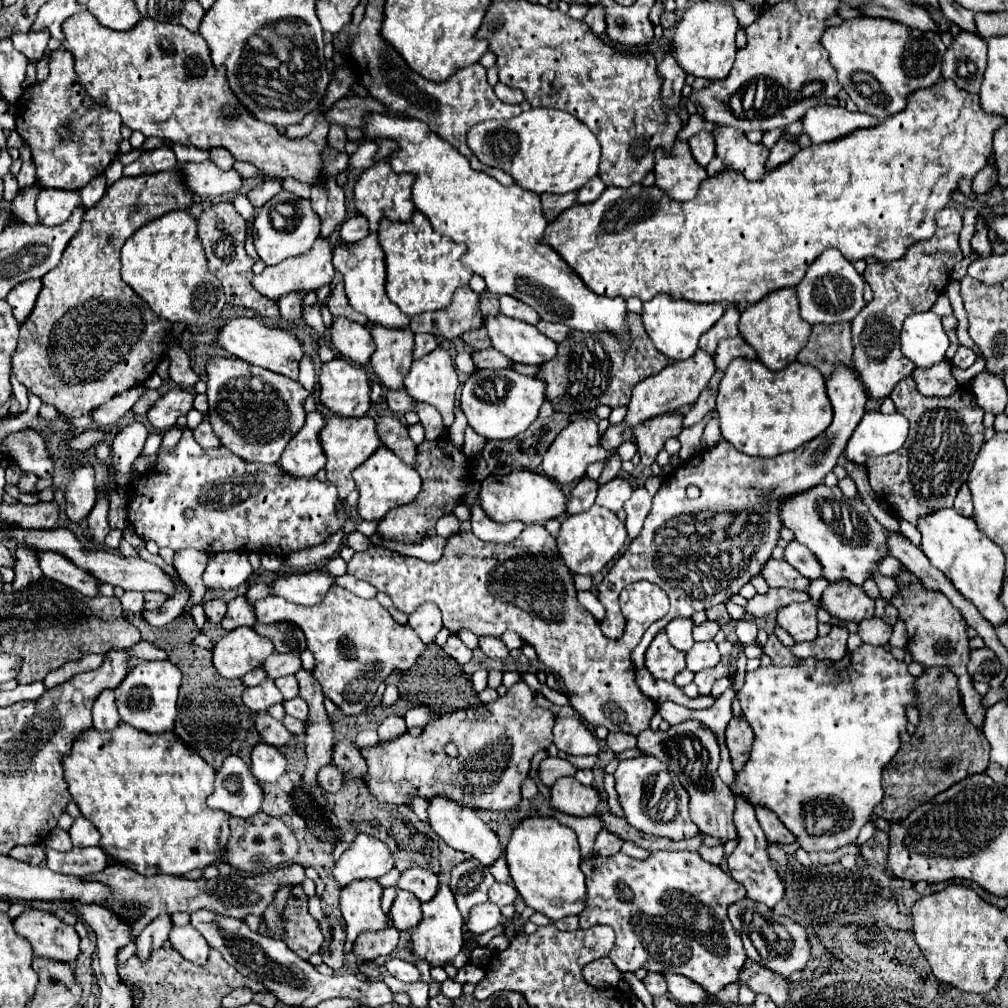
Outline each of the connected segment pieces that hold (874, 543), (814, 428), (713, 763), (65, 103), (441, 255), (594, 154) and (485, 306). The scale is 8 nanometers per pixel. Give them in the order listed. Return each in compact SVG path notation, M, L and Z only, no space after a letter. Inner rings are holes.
M812 486L804 492L786 496L780 500L780 520L794 532L800 544L806 544L824 568L828 582L846 578L854 584L862 584L866 578L876 574L876 562L888 554L882 526L868 512L860 498L848 500L838 486Z
M740 358L740 360L732 360L726 368L726 374L720 382L720 390L718 390L718 398L716 398L716 414L718 414L722 436L736 450L740 450L748 456L770 458L770 456L776 456L782 452L790 452L790 450L810 442L818 434L822 434L832 422L832 404L826 396L824 376L820 376L820 372L816 372L816 368L804 366L800 362L792 362L784 370L772 372L760 360Z
M686 720L682 724L670 726L668 732L660 732L660 730L652 732L648 728L638 734L638 748L650 756L660 758L666 764L682 762L682 772L676 772L676 774L692 798L690 812L692 812L692 820L700 828L700 832L704 832L708 836L716 836L722 842L736 838L736 826L732 822L734 792L718 776L720 748L718 748L718 742L716 742L712 730L706 724L702 724L698 720Z
M64 48L50 52L50 76L44 82L36 82L24 90L20 100L14 104L16 112L16 132L22 136L22 140L32 150L32 162L36 166L36 180L42 188L64 188L64 190L80 190L84 188L94 176L102 174L110 162L118 154L118 146L122 142L120 126L122 120L116 116L116 112L104 108L102 104L96 104L80 84L72 54Z
M420 210L404 224L380 220L378 238L386 254L386 294L408 316L448 308L456 288L466 286L474 274L462 264L462 256L468 250L466 244L450 244L450 238L438 234Z
M530 108L510 120L488 120L468 132L468 146L480 162L514 176L516 184L536 194L580 190L600 164L600 144L576 116L556 108Z
M484 292L484 294L480 294L482 296L482 310L486 312L486 316L498 316L500 314L500 300L498 298L494 298L494 296L490 296L492 292Z

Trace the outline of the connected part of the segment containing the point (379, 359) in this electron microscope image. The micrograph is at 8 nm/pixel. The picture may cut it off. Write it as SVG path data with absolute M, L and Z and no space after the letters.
M372 324L372 338L376 342L376 352L370 358L372 370L378 374L380 382L390 390L402 388L402 380L412 364L414 334L410 328L384 328Z

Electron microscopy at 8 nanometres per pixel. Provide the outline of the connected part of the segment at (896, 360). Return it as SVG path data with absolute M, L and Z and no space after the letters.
M948 206L936 216L938 228L932 240L916 242L908 248L908 252L894 262L874 262L864 270L864 280L872 286L874 298L858 312L856 320L852 320L852 342L854 342L854 368L860 374L860 380L866 386L866 392L872 398L886 398L894 390L894 386L908 378L916 368L912 360L908 360L900 352L900 328L902 322L916 314L932 308L934 298L944 290L950 280L950 272L956 262L962 260L962 252L958 246L958 236L962 232L964 220L962 214Z

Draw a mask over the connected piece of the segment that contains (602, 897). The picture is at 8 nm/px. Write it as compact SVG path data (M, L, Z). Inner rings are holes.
M656 850L650 852L648 860L636 860L618 852L602 858L592 856L582 862L588 884L588 904L580 918L580 928L594 924L608 924L616 932L616 942L610 960L622 972L636 972L644 968L660 974L682 974L700 984L708 994L716 994L730 982L736 982L740 968L744 966L746 952L742 948L740 934L728 920L728 906L744 898L744 886L738 884L720 866L706 862L698 852L688 850Z

